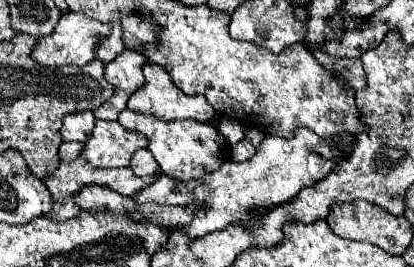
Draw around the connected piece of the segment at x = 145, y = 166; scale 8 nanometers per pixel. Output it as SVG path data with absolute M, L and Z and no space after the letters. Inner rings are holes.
M142 148L132 156L130 168L134 170L136 176L148 176L148 174L156 174L158 172L158 164L154 160L154 156L150 154L150 150Z

